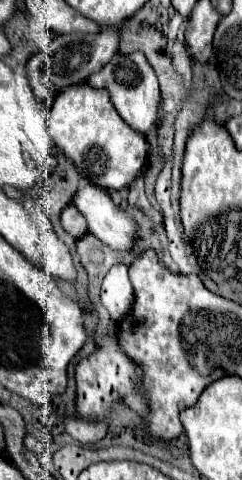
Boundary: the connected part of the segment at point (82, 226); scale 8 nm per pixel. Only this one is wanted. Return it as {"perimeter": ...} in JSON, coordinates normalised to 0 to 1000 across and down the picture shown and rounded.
{"perimeter":[[[281,427],[264,440],[256,440],[256,473],[314,498],[331,498],[355,481],[364,481],[364,465],[355,456],[339,452],[339,444],[306,431],[306,427]]]}

